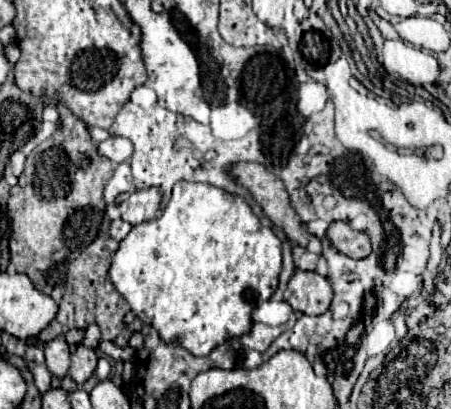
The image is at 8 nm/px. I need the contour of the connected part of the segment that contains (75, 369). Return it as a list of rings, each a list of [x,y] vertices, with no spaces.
[[[79,345],[77,351],[71,355],[71,367],[69,367],[69,377],[77,381],[79,385],[85,383],[97,369],[97,355],[93,349]]]

